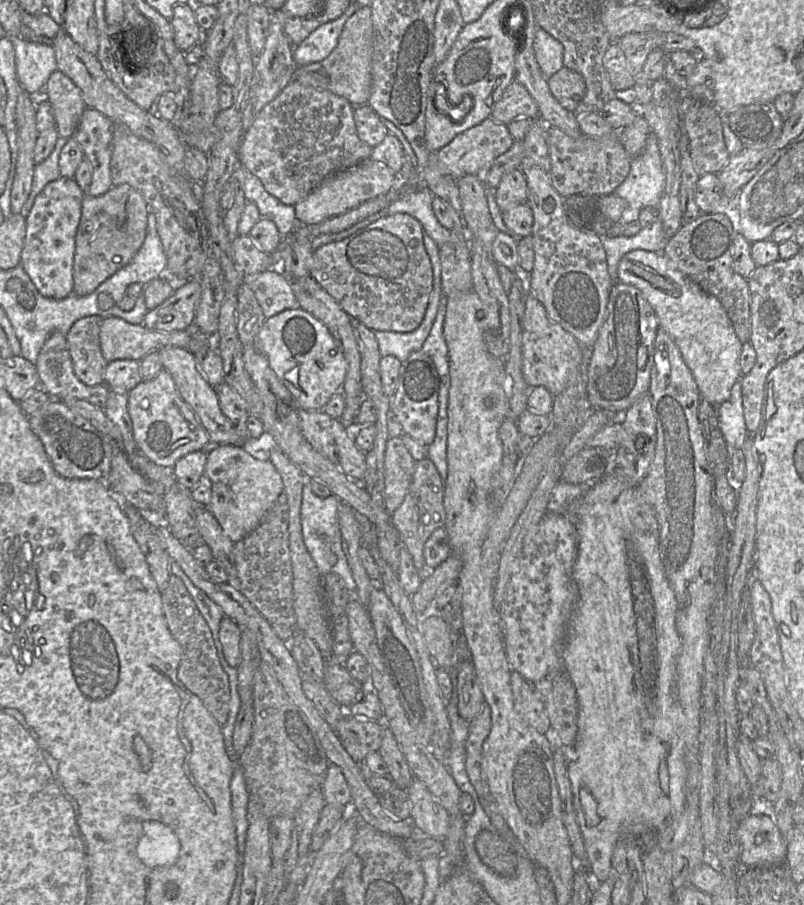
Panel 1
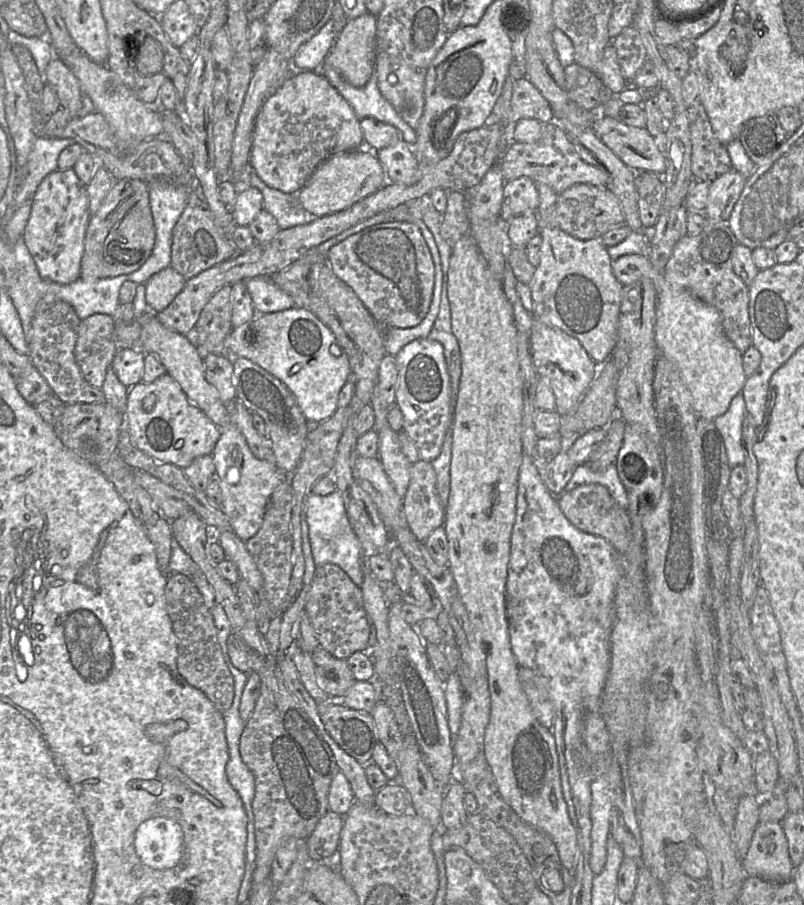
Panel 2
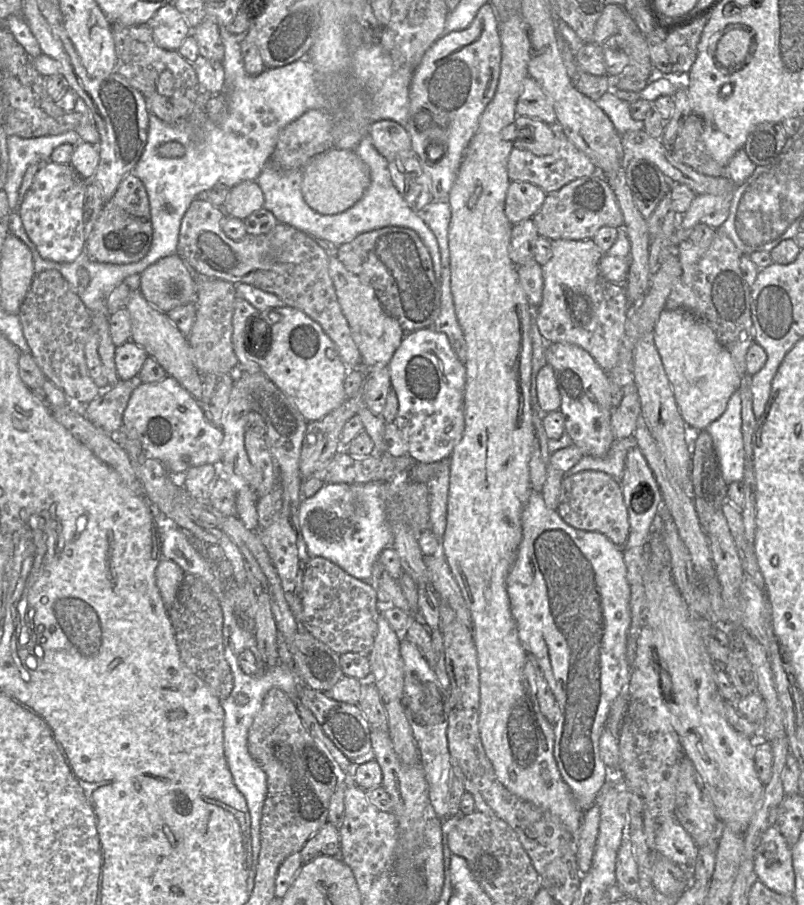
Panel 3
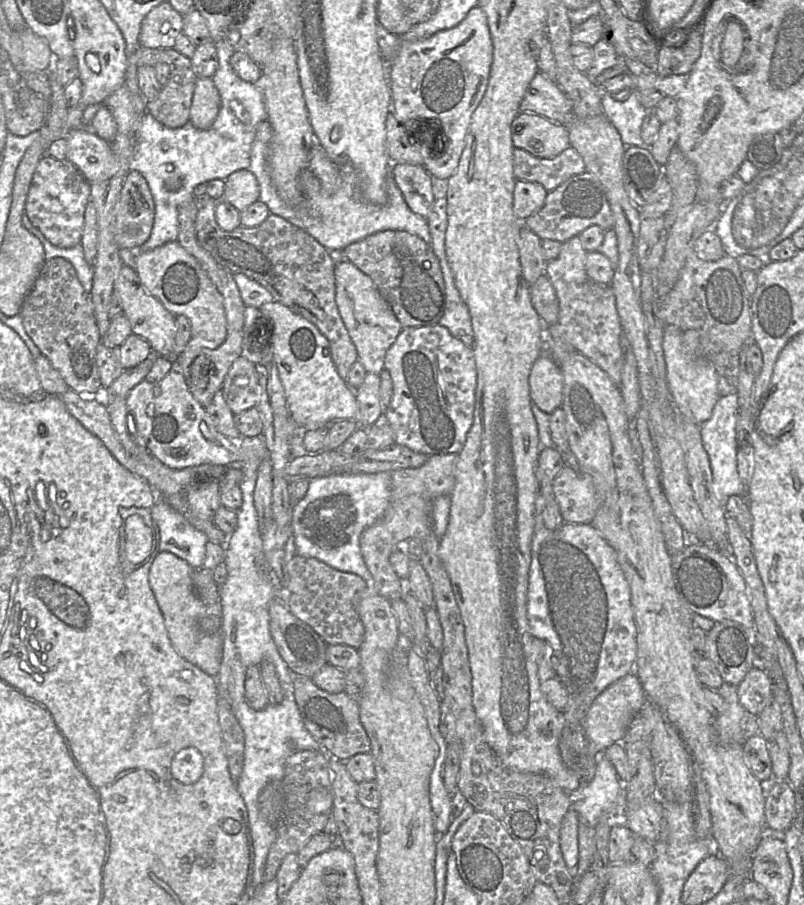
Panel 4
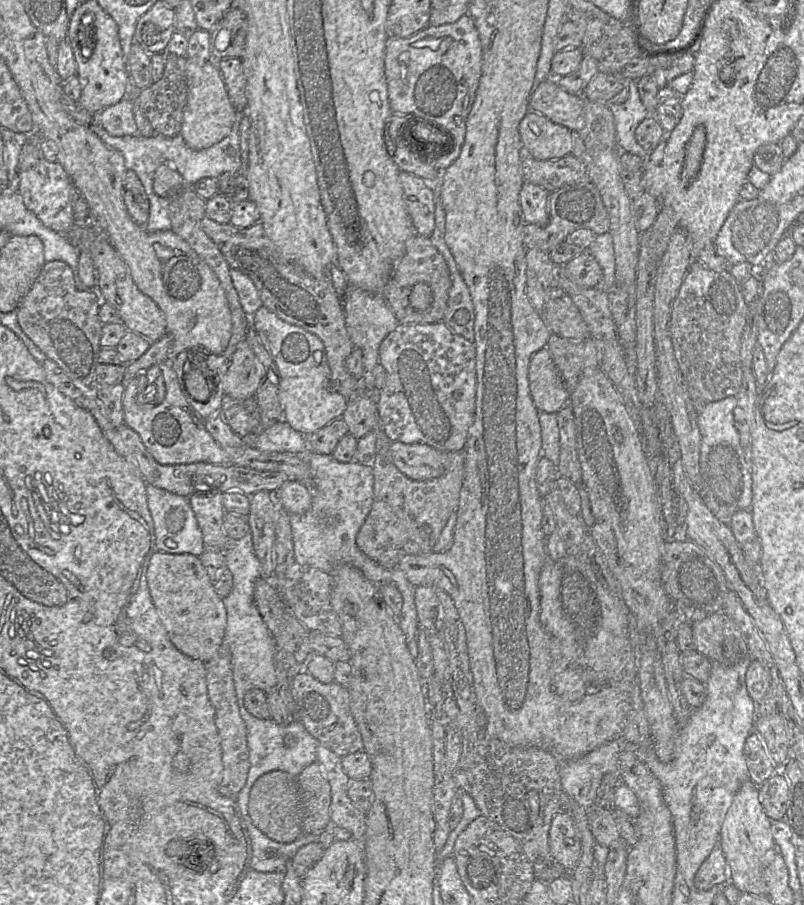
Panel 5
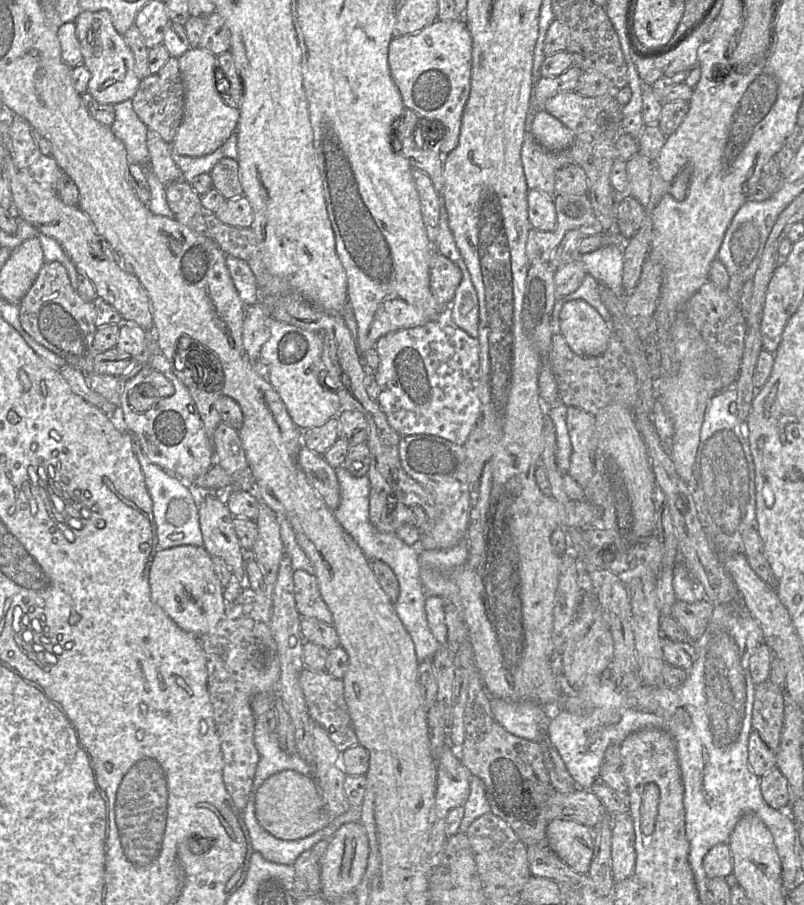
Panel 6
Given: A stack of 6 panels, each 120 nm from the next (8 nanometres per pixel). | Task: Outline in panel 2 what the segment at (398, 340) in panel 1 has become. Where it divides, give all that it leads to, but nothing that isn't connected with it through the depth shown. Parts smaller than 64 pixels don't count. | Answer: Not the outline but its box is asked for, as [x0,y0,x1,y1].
[383,267,441,357]

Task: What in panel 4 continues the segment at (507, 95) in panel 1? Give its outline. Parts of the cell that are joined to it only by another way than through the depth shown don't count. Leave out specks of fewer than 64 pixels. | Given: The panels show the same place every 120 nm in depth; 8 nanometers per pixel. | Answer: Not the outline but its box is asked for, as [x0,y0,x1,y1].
[519,72,574,126]

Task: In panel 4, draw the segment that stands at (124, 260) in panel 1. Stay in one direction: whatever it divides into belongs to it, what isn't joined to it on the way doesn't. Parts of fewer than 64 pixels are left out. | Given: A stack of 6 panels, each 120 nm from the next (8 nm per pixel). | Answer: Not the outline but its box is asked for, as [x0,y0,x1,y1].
[114,171,154,250]

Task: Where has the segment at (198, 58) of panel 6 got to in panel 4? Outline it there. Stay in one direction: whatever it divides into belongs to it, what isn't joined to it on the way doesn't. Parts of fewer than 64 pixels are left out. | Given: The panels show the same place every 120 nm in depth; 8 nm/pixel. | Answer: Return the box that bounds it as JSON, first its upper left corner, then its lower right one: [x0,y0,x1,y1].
[189,77,220,129]

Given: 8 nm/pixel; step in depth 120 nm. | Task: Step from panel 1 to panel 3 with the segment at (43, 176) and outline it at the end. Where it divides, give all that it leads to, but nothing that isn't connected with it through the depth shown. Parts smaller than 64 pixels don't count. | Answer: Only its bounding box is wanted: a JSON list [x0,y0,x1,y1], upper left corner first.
[2,130,81,211]

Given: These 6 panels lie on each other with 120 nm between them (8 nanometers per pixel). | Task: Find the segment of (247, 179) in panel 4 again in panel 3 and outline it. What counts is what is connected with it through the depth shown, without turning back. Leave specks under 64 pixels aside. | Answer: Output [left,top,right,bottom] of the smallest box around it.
[223,181,264,220]

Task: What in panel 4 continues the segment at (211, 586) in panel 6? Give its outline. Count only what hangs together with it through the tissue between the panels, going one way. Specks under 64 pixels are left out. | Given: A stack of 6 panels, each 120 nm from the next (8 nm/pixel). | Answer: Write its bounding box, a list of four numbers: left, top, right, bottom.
[149,552,223,677]

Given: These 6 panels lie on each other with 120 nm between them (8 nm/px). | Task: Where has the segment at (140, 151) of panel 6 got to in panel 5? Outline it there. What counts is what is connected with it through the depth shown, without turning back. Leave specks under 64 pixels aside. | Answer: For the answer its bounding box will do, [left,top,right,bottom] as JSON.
[97,98,138,137]

